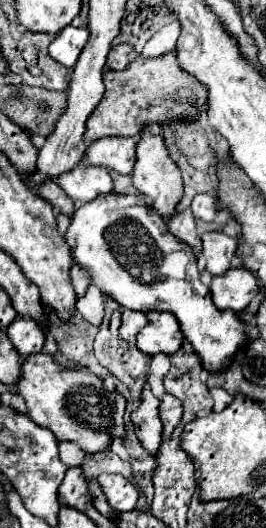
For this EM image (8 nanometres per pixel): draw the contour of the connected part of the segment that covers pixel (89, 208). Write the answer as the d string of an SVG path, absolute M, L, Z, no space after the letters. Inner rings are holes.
M110 193L110 195L102 195L96 197L94 201L84 203L80 209L76 209L72 223L68 227L66 233L66 243L72 249L72 257L78 265L82 265L84 269L88 269L92 283L106 295L110 295L112 299L116 299L120 305L124 305L126 309L132 311L168 311L168 313L160 313L160 319L154 323L148 323L136 337L136 345L142 353L146 355L156 355L156 353L166 353L172 355L182 347L182 341L186 337L186 341L192 343L196 355L200 355L200 363L206 371L210 373L220 373L230 365L232 355L248 341L248 325L232 311L220 311L214 307L210 291L206 291L206 285L200 283L198 277L198 269L196 269L196 261L194 255L190 253L190 249L178 241L170 231L166 221L148 205L148 201L142 195L118 195L118 193ZM174 249L184 249L190 253L190 265L186 267L186 279L166 279L160 275L158 271L158 251L160 253L170 253Z

